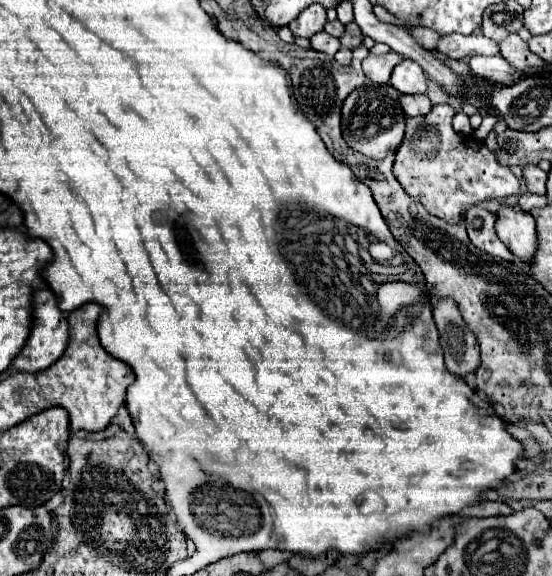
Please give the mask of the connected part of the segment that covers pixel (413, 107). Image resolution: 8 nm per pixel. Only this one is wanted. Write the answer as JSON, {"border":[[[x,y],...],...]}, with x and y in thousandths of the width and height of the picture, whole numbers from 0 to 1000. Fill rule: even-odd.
{"border":[[[726,163],[723,167],[723,177],[726,177],[726,188],[734,194],[734,201],[774,201],[774,194],[781,194],[781,177],[770,163],[755,163],[755,167],[745,167],[745,163]]]}

